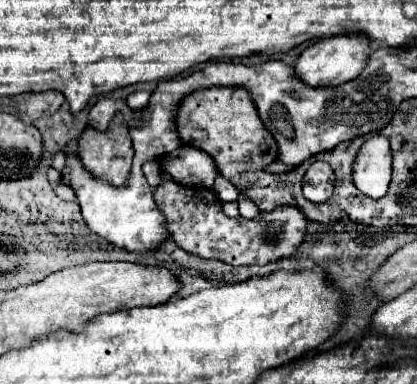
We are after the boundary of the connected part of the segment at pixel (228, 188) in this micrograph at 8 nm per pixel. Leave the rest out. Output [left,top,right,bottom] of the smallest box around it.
[214,175,239,201]

